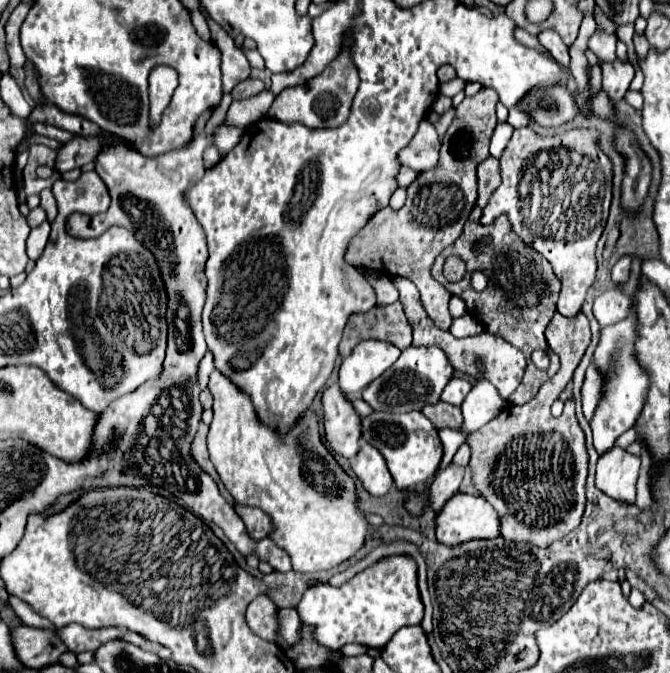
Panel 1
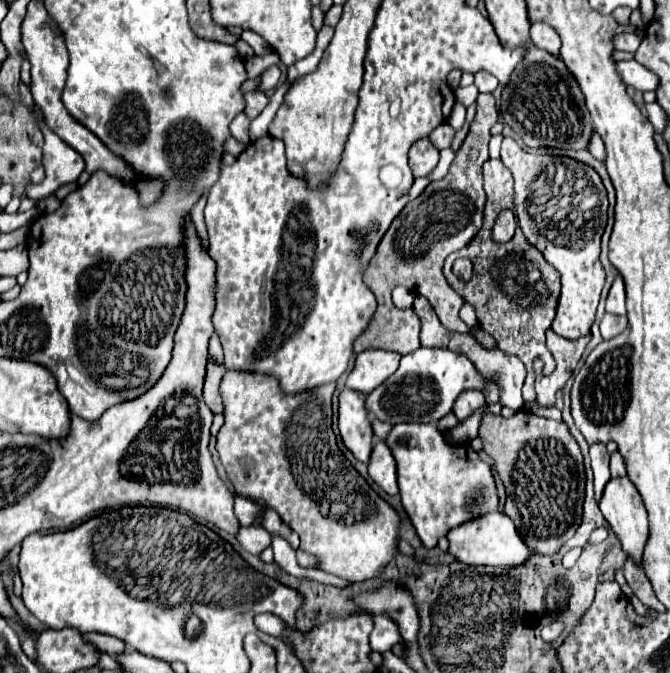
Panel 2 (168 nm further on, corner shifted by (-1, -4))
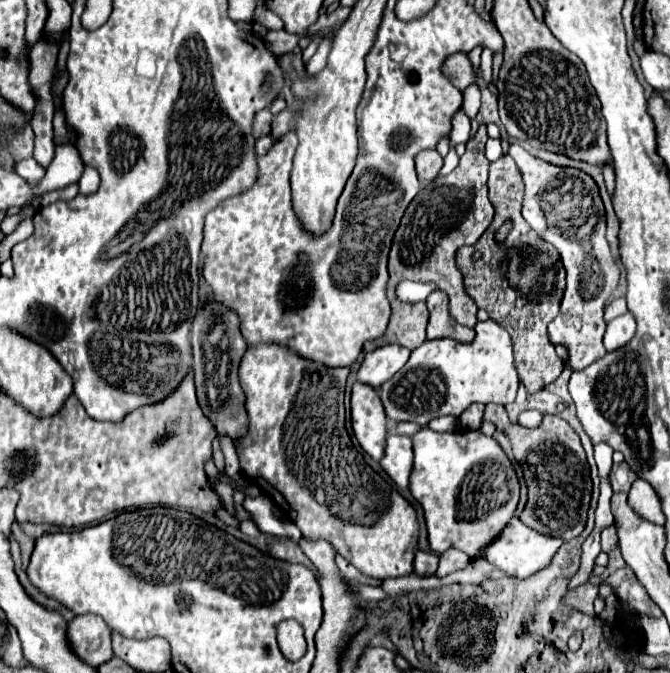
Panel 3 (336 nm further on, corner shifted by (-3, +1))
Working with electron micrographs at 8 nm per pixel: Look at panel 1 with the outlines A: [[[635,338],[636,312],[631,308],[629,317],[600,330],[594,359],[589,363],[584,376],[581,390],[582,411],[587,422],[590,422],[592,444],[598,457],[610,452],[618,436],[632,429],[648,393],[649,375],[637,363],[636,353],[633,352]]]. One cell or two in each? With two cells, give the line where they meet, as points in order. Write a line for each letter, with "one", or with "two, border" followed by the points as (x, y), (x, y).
A: two, border (593, 361), (593, 364), (603, 375), (603, 389), (601, 399), (590, 423)

